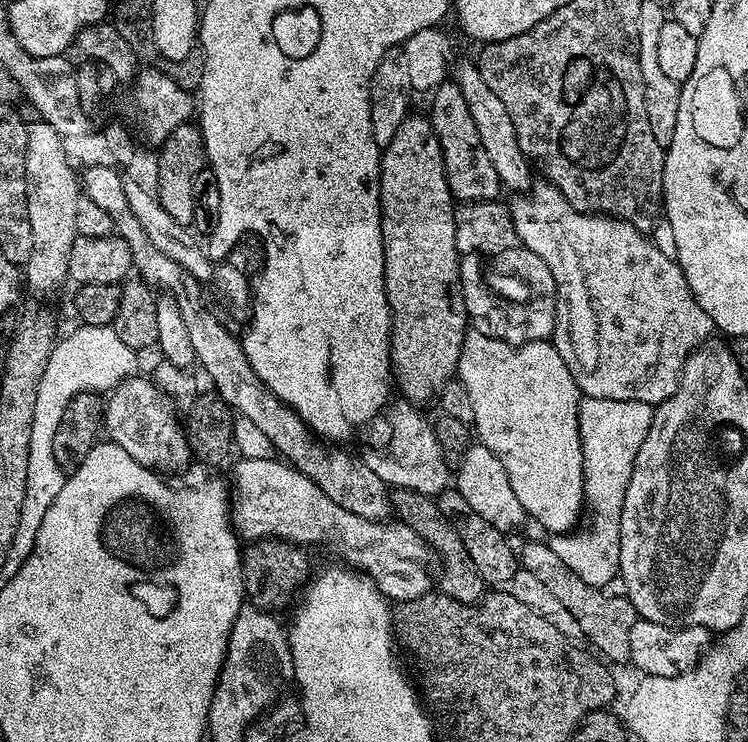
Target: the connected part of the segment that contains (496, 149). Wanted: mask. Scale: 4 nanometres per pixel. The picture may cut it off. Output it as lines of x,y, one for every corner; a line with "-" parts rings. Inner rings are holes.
458,60
451,69
451,79
458,86
458,90
462,90
462,98
466,98
470,118
474,118
474,126
478,126
478,138
482,138
482,146
487,156
490,157
494,170
498,170
501,185
505,189
514,188
516,192
527,189
534,178
528,166
530,160
520,150
517,131
514,130
514,124
510,119
510,114
506,111
505,104
494,95
494,90
490,90
490,86
486,86
479,67
473,61
471,64
468,60

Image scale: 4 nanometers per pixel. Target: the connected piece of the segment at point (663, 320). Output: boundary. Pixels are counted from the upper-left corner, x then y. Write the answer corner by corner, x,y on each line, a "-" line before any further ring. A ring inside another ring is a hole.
533,183
527,194
517,195
516,198
517,200
511,201
510,204
516,239
523,247
534,250
534,254
538,254
538,258
542,258
542,262
546,262
546,266
550,266
550,270
554,274
556,279
556,325
550,340
556,345
558,354
562,354
562,362
566,362
566,370
570,370
570,374
581,393
584,396
593,396
594,398
646,402
653,406
662,403
666,398
670,398
680,381
680,369
684,359
705,343
711,337
708,335
714,332
713,313
702,310
702,306
698,306
698,302
692,297
692,291
679,264
673,257
662,254
662,250
658,250
658,246
654,246
645,233
644,236
640,233
643,231
637,225
629,223
628,220
619,220
616,216
580,212
574,206
570,206
570,202
566,202
564,195
553,184

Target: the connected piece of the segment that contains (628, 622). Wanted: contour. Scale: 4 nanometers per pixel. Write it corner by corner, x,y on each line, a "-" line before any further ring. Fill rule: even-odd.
548,542
528,544
524,549
521,547
518,552
518,560
523,568
530,570
530,574
536,575
551,590
554,598
558,598
558,602
562,602
562,606
566,606
566,610
570,610
574,622
578,622
581,637
585,641
588,639
587,643
605,661
616,665
628,660
630,630
638,617
627,596
623,594
607,596
609,593
605,589
586,586
586,582
582,582
582,578
578,578
578,574
574,574
574,570
570,570
570,566
565,566
562,558
558,558
558,554
554,554
552,545

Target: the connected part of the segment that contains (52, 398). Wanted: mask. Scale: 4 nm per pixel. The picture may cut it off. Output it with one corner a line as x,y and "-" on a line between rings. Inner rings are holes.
80,324
65,340
55,341
55,348
46,363
45,374
38,386
37,406
34,407
32,445
34,446
34,467
32,468
32,488
28,491
28,500
47,502
52,499
54,490
59,488
66,473
54,458
54,430
62,422
62,410
74,398
77,392
111,393
129,376
137,375
137,353
122,338
118,338
115,328
103,324
90,326

